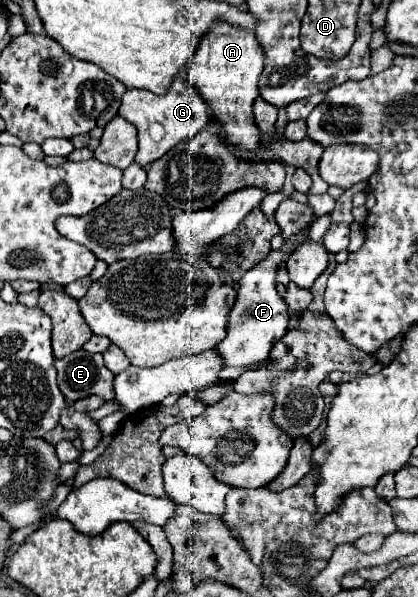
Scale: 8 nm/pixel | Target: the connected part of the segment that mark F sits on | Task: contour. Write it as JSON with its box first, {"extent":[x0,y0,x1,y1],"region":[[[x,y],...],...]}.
{"extent":[217,230,309,366],"region":[[[303,230],[301,234],[289,236],[287,242],[279,250],[271,250],[267,254],[267,260],[261,260],[255,264],[255,268],[247,270],[239,282],[237,290],[237,302],[231,310],[229,324],[227,324],[227,336],[217,346],[217,352],[223,356],[227,366],[247,366],[261,362],[269,358],[273,344],[283,338],[283,334],[289,330],[289,312],[283,298],[277,294],[277,272],[279,266],[309,238],[309,230]]]}

